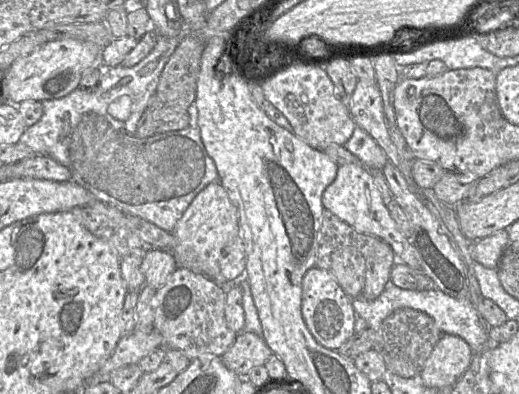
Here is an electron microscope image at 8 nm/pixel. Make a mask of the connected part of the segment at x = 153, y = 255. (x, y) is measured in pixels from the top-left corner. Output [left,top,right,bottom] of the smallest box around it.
[142,249,178,290]

